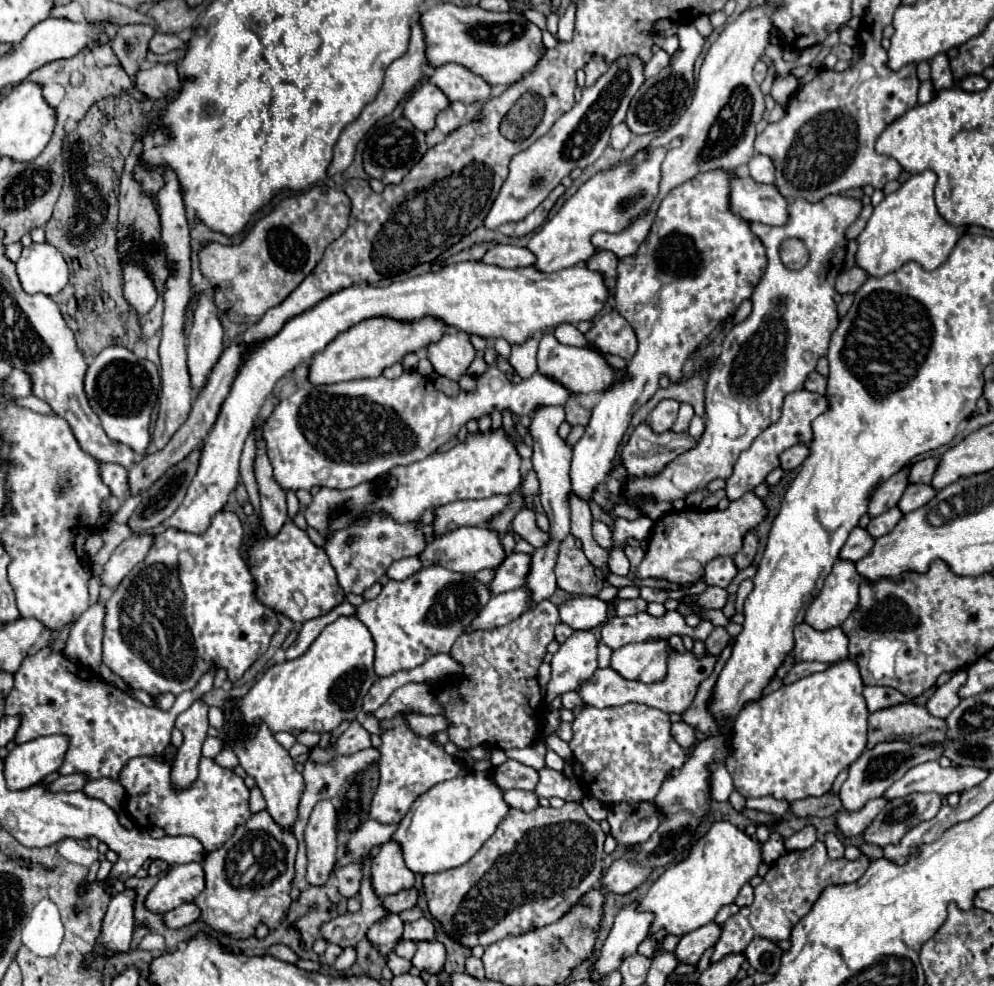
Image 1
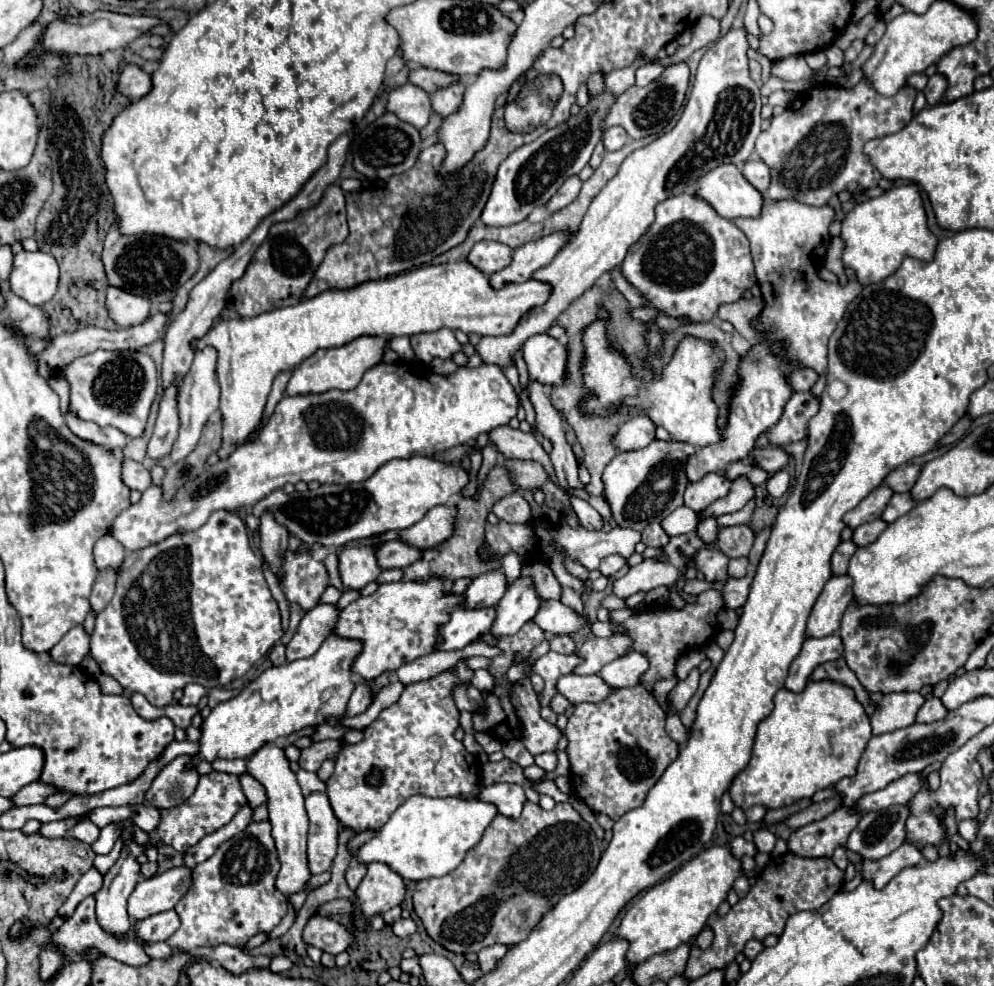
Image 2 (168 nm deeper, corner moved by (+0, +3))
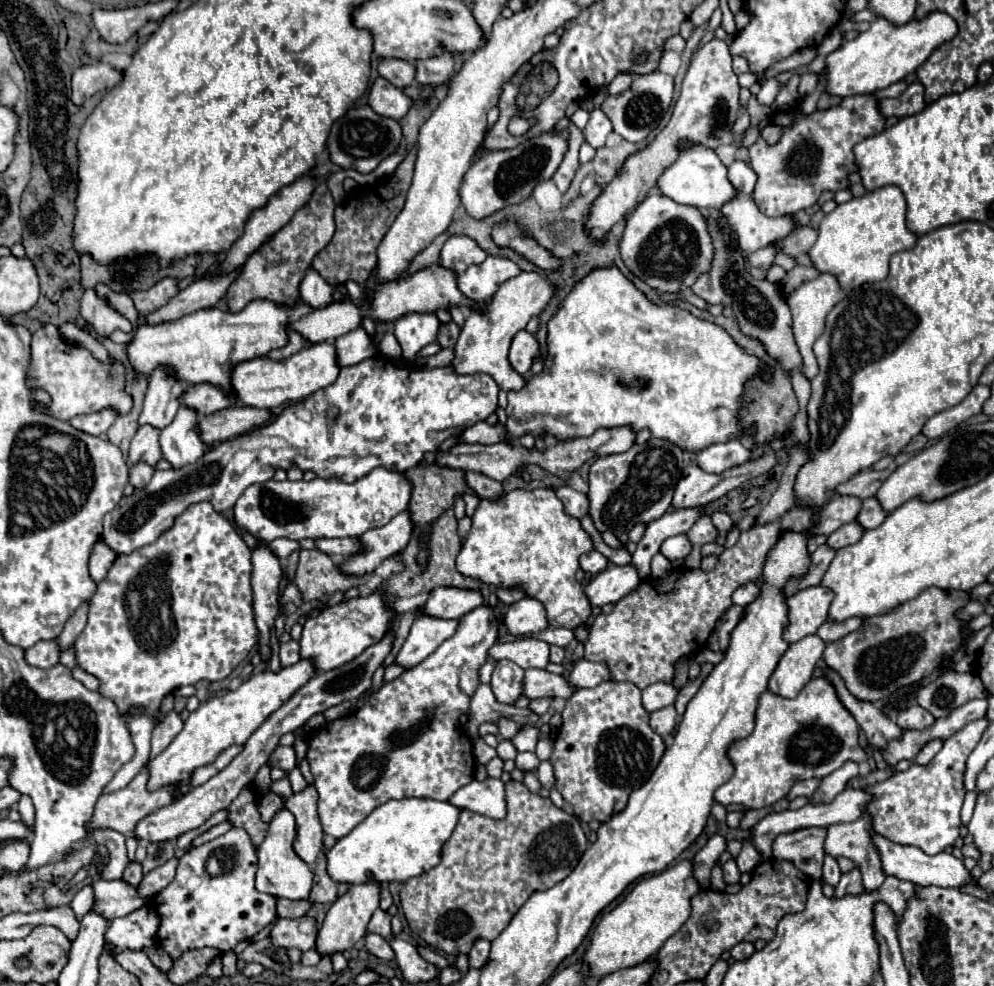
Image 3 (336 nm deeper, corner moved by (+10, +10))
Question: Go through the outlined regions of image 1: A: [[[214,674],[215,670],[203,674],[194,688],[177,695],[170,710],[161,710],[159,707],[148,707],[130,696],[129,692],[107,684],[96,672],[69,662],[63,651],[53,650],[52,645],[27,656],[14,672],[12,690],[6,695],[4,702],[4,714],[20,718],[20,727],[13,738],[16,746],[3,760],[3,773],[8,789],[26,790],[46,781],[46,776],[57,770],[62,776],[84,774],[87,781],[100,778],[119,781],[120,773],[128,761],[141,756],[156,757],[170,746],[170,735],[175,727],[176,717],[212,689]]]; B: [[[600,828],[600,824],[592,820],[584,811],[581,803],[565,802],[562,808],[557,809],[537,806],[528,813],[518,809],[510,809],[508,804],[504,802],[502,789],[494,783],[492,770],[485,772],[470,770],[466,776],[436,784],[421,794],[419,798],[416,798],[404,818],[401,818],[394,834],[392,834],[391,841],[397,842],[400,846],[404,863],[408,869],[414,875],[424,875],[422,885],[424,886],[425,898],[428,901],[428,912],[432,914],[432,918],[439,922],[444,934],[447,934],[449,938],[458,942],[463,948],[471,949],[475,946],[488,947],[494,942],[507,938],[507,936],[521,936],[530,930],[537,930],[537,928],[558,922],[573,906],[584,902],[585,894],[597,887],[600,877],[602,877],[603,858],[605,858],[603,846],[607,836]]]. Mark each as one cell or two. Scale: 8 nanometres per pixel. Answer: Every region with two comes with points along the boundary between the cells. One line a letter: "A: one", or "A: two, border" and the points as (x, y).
A: two, border (16, 745), (38, 736), (62, 733), (68, 739), (67, 748), (59, 769)
B: two, border (510, 809), (499, 822), (491, 836), (467, 861), (454, 868), (424, 875)

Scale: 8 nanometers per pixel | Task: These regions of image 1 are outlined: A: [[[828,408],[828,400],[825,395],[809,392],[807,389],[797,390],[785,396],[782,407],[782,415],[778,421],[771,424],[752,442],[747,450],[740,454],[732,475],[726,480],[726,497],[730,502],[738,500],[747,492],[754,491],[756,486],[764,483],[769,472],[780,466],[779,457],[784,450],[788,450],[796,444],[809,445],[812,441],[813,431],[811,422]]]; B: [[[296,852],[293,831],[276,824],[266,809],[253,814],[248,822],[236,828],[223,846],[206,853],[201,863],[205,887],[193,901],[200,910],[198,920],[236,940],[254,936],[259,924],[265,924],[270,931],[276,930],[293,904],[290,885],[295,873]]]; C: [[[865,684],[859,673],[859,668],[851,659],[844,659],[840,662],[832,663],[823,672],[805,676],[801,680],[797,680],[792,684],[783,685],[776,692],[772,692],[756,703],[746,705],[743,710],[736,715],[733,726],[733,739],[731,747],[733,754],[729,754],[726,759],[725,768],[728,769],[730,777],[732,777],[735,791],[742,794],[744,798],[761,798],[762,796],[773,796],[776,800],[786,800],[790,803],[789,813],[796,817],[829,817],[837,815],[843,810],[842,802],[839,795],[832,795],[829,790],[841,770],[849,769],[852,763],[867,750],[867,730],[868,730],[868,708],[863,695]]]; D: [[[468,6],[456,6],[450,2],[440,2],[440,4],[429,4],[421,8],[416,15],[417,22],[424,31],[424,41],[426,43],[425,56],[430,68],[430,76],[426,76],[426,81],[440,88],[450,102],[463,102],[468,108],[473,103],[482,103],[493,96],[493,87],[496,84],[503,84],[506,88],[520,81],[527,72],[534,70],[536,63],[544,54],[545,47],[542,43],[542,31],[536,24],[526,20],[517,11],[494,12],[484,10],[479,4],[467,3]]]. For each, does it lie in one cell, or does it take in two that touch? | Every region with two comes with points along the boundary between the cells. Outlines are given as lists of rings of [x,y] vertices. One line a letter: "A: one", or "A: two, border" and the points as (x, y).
A: one
B: one
C: two, border (828, 793), (826, 792), (819, 796), (801, 797), (790, 803)
D: two, border (430, 68), (438, 67), (444, 63), (459, 63), (482, 77), (492, 87)

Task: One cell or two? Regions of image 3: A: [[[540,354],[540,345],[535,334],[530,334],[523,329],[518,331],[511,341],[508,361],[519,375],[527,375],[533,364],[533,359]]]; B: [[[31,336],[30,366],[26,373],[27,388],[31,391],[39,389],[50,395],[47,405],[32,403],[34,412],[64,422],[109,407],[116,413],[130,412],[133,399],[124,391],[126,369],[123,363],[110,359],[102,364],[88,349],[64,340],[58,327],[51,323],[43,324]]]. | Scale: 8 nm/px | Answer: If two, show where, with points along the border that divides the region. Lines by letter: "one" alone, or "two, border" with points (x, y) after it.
A: one
B: one

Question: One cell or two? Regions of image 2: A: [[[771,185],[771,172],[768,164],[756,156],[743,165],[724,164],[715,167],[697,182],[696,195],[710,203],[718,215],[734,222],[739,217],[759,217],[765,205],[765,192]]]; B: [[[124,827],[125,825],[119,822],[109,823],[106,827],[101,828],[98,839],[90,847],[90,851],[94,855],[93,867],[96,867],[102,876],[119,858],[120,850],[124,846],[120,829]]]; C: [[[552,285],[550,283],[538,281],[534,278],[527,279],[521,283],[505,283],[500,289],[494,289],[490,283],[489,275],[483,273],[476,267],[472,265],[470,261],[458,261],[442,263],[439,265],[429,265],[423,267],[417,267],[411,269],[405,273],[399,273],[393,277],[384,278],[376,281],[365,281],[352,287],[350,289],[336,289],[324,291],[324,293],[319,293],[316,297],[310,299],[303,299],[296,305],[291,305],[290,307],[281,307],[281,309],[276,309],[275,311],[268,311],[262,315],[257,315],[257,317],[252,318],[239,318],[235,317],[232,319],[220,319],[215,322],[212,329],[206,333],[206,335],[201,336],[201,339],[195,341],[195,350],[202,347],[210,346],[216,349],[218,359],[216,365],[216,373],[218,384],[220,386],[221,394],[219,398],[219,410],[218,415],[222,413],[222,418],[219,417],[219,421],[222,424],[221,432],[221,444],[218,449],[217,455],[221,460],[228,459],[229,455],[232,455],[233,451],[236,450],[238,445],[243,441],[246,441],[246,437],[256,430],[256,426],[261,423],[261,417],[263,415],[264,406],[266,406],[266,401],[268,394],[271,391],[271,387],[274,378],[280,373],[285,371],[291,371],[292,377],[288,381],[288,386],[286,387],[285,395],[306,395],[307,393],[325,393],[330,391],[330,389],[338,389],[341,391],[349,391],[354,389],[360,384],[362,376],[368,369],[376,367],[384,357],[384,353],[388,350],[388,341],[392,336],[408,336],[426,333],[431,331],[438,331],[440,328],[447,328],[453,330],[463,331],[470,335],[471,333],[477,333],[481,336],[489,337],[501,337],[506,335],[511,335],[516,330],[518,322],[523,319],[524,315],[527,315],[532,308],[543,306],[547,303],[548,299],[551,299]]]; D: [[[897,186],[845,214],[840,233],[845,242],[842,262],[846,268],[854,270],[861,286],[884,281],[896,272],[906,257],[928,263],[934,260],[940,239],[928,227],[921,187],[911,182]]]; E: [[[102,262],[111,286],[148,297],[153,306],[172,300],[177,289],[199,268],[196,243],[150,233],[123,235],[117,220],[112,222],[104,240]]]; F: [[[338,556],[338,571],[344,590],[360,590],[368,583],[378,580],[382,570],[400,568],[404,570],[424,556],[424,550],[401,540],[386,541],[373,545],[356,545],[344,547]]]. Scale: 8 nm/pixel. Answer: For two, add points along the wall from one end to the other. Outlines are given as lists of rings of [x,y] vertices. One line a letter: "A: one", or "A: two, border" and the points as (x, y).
A: two, border (741, 167), (740, 170), (743, 176), (763, 194)
B: two, border (121, 839), (107, 853), (94, 855)
C: two, border (389, 338), (378, 334), (361, 334), (343, 345), (322, 347), (306, 357), (292, 372)
D: one
E: one
F: two, border (383, 544), (375, 550), (377, 563), (383, 569)

